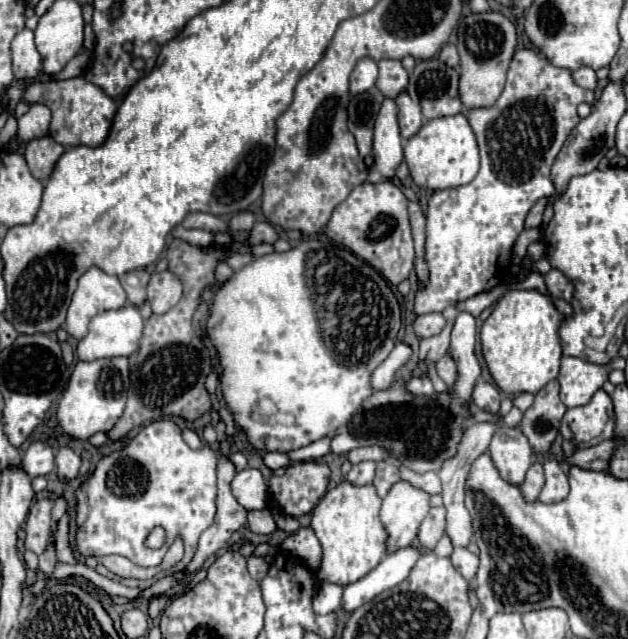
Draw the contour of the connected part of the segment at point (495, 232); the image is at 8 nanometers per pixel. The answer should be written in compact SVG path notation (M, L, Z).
M519 49L511 61L507 73L507 85L493 107L471 109L467 113L469 125L479 143L481 169L477 177L455 189L435 191L427 203L427 227L425 227L425 261L429 269L429 281L425 287L417 289L413 313L427 315L433 311L443 311L449 305L457 305L477 293L489 291L505 281L511 269L511 251L515 239L523 231L523 221L529 209L541 199L551 197L555 187L549 179L555 155L561 151L573 127L579 123L577 107L579 103L593 103L595 93L575 85L571 71L551 65L543 53L535 49Z

